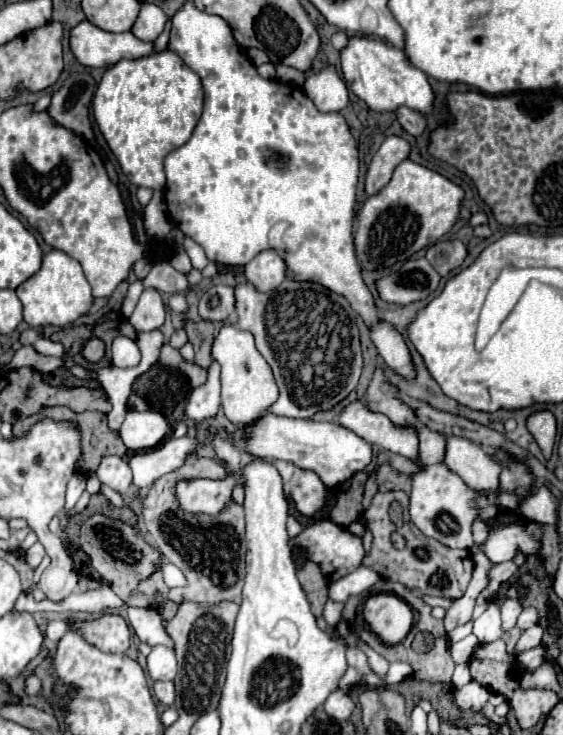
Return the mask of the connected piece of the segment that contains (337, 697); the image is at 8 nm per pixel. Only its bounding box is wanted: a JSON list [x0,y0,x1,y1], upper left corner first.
[324,689,354,719]

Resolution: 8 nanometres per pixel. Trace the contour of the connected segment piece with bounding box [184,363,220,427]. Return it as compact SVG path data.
M218 363L208 369L208 381L194 389L186 405L186 419L194 421L196 427L204 425L208 419L216 417L220 409L220 383L218 383Z

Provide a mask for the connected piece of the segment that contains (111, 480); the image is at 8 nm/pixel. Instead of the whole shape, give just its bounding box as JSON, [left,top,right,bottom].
[96,455,132,493]

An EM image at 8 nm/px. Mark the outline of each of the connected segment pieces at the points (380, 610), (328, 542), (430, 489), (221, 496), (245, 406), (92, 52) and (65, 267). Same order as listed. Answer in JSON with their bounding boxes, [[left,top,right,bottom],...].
[[364,595,412,643],[292,519,364,581],[410,427,498,549],[176,475,242,515],[212,323,280,427],[72,21,154,67],[16,249,94,329]]

